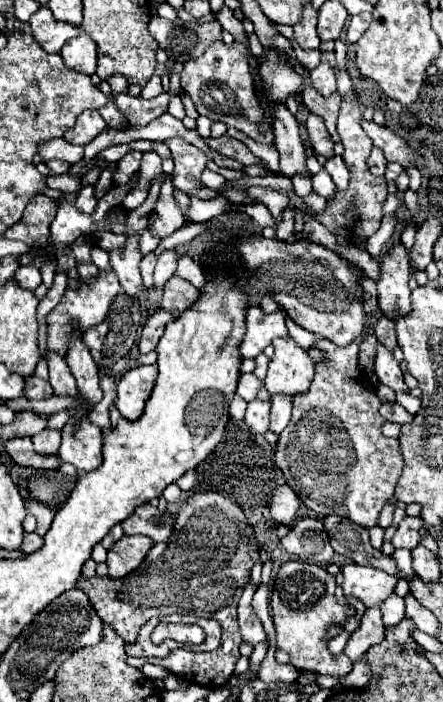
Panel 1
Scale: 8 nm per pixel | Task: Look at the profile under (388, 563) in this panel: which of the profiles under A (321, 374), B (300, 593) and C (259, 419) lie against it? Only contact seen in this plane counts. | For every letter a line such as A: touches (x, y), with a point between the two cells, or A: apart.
A: touches (346, 517)
B: apart
C: apart

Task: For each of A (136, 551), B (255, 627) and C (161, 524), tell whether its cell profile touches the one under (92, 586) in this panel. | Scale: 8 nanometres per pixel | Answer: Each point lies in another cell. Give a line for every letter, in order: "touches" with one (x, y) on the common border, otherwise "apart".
A: touches (135, 569)
B: touches (237, 613)
C: touches (171, 535)

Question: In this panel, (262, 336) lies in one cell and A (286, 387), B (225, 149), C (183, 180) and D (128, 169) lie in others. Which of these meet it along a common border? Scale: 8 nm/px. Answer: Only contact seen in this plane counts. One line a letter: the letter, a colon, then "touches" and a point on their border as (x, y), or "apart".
A: touches (279, 337)
B: apart
C: apart
D: apart

